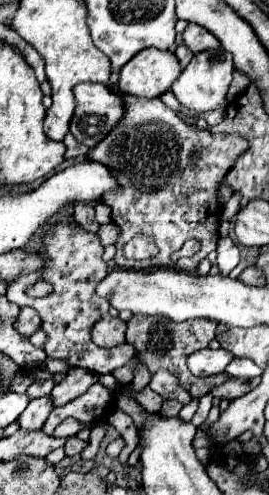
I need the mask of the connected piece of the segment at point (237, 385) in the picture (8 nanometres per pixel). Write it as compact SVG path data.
M232 378L232 380L216 386L216 388L212 390L212 396L216 396L216 398L226 398L226 400L234 400L234 398L242 396L244 392L246 392L246 384L244 384L242 380L238 380L238 378Z

